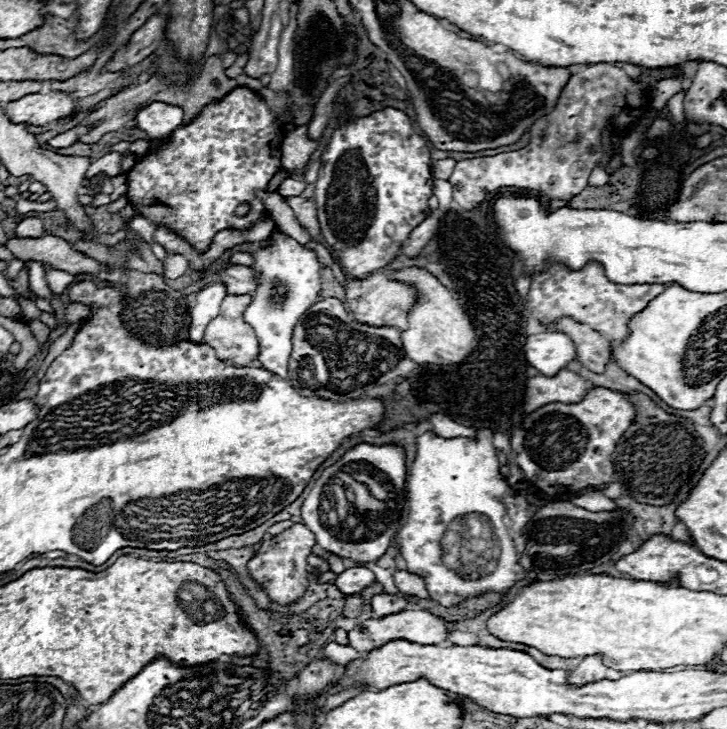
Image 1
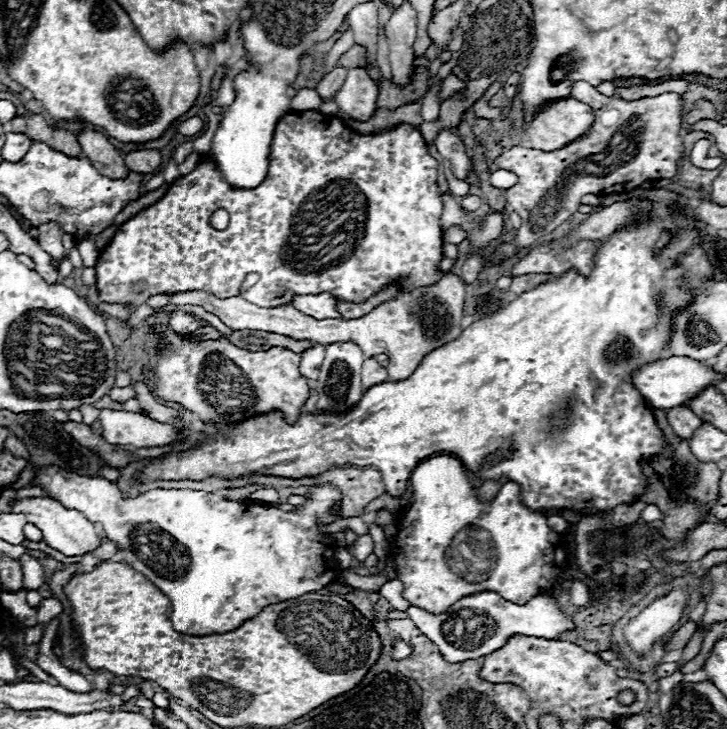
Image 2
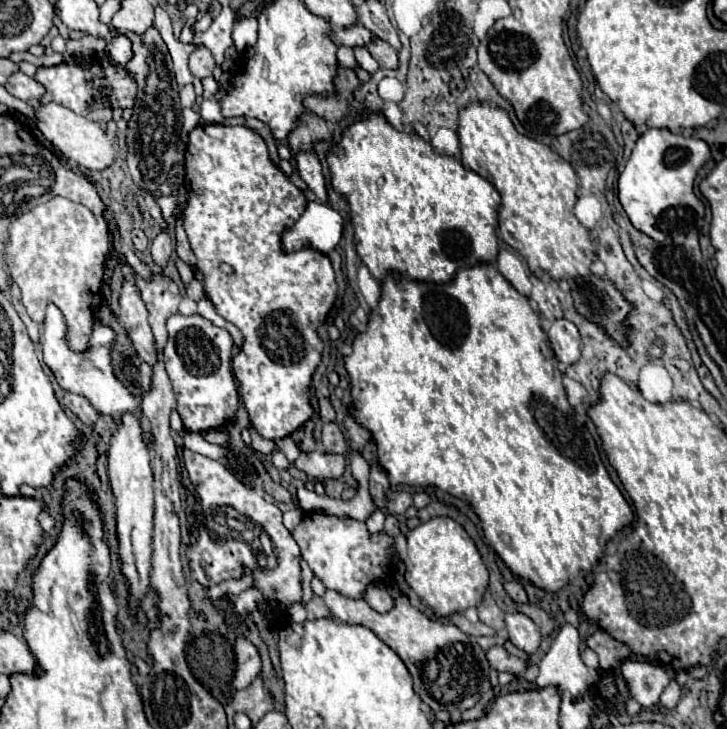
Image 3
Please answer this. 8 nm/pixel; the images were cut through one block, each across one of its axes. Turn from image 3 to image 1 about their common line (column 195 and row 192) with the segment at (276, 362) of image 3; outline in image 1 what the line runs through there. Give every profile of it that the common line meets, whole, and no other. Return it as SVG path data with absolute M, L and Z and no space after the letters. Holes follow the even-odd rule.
M234 88L234 90L232 90L230 94L226 94L224 98L214 100L212 104L206 104L206 106L202 108L202 112L200 112L190 124L184 124L182 128L174 130L174 132L170 134L168 142L166 142L158 152L146 154L146 156L140 160L140 164L136 164L136 166L126 174L126 176L128 176L128 200L142 200L142 204L144 204L142 216L144 216L144 218L148 218L148 220L150 220L152 224L156 224L156 226L168 226L168 228L176 230L182 238L186 238L192 246L196 246L198 252L204 252L204 250L208 248L208 244L212 242L212 238L214 238L214 234L216 234L218 230L224 230L224 228L240 228L240 230L244 230L244 228L248 228L252 222L256 222L256 220L266 212L264 206L262 206L262 202L254 196L254 192L256 192L256 190L266 190L268 180L280 170L280 144L282 144L282 136L284 136L284 132L286 132L288 126L294 126L294 124L284 124L284 122L280 122L280 120L276 118L276 114L270 112L268 106L266 106L250 88ZM244 202L250 204L250 212L244 214L244 216L236 216L236 208L238 208L240 204L244 204Z

